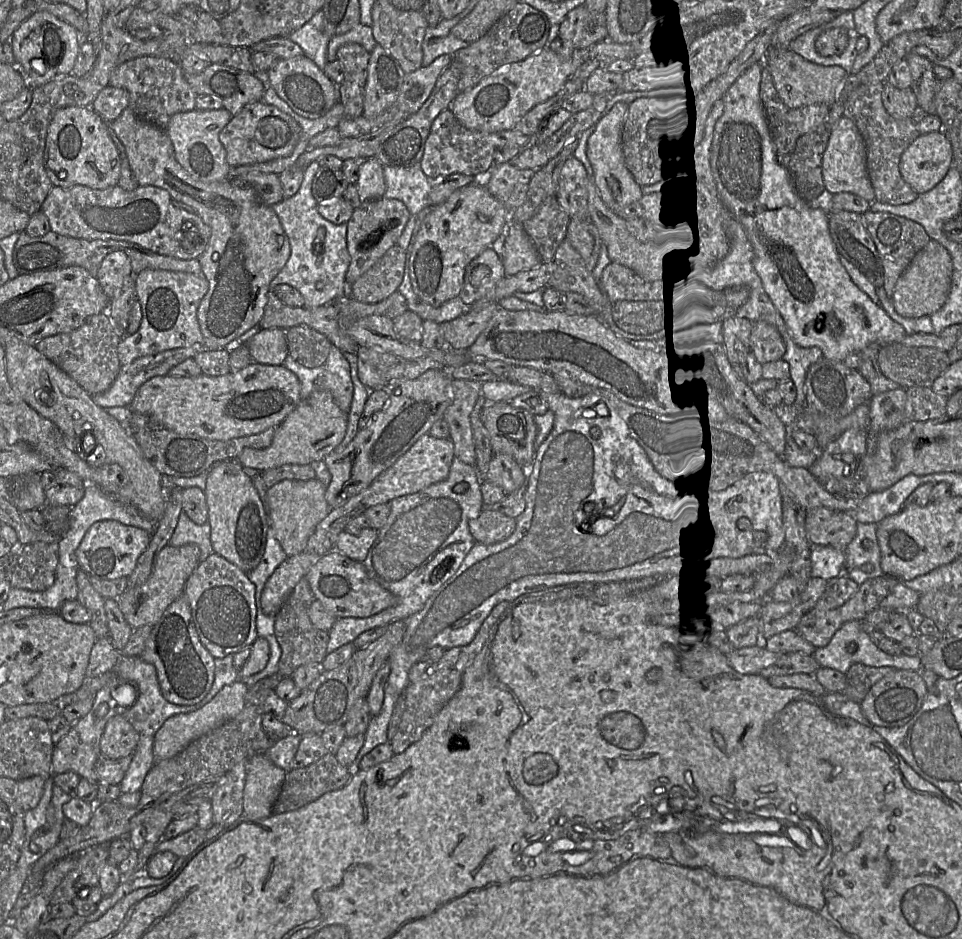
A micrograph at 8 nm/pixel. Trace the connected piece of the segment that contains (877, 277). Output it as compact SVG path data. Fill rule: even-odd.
M851 211L829 214L829 231L839 255L864 274L875 288L883 287L883 266L862 214Z

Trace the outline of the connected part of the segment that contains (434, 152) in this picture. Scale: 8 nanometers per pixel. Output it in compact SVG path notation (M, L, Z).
M450 108L443 110L433 121L430 133L425 141L420 167L433 182L450 174L463 173L474 178L482 178L494 164L494 153L505 145L524 148L532 143L534 137L527 136L515 129L494 133L470 130L464 127Z

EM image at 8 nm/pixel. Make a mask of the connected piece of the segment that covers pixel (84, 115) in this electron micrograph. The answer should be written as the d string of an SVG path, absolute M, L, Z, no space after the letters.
M69 106L55 112L47 132L43 165L52 184L59 187L83 185L106 189L118 185L121 173L121 157L109 134L109 125L91 107Z

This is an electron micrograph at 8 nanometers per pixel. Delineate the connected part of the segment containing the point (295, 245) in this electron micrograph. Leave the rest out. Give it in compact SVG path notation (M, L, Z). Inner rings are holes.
M318 161L311 162L304 168L303 181L299 190L291 197L272 205L272 209L278 216L283 230L290 243L290 256L287 263L276 277L270 282L271 291L279 284L287 284L297 289L304 298L304 307L316 308L332 303L337 298L350 297L349 286L345 281L345 275L351 257L347 248L347 224L334 224L320 215L317 210L318 202L314 199L311 186L313 178L320 168ZM323 281L325 286L322 290L316 288L316 282Z

